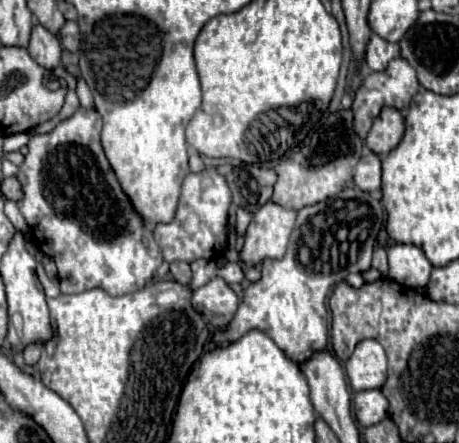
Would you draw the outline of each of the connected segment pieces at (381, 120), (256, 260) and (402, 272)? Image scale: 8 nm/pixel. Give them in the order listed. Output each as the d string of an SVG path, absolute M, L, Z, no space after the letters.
M384 108L380 116L374 120L368 136L366 136L366 146L378 154L384 156L388 154L398 142L402 140L404 134L404 118L396 108Z
M272 200L266 206L262 206L254 214L246 230L244 248L240 252L242 262L254 266L260 264L264 258L282 258L294 222L296 210L284 208Z
M394 244L388 248L388 278L406 288L424 288L432 264L418 246Z

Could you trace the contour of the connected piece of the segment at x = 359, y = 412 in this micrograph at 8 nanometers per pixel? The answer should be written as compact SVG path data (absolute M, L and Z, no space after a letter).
M364 390L354 394L354 414L360 426L374 426L382 418L386 418L388 400L382 396L380 390Z

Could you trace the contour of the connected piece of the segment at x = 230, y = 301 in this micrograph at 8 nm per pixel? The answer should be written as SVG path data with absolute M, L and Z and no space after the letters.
M214 278L206 286L194 290L192 306L214 328L224 328L238 310L238 296L222 278Z

